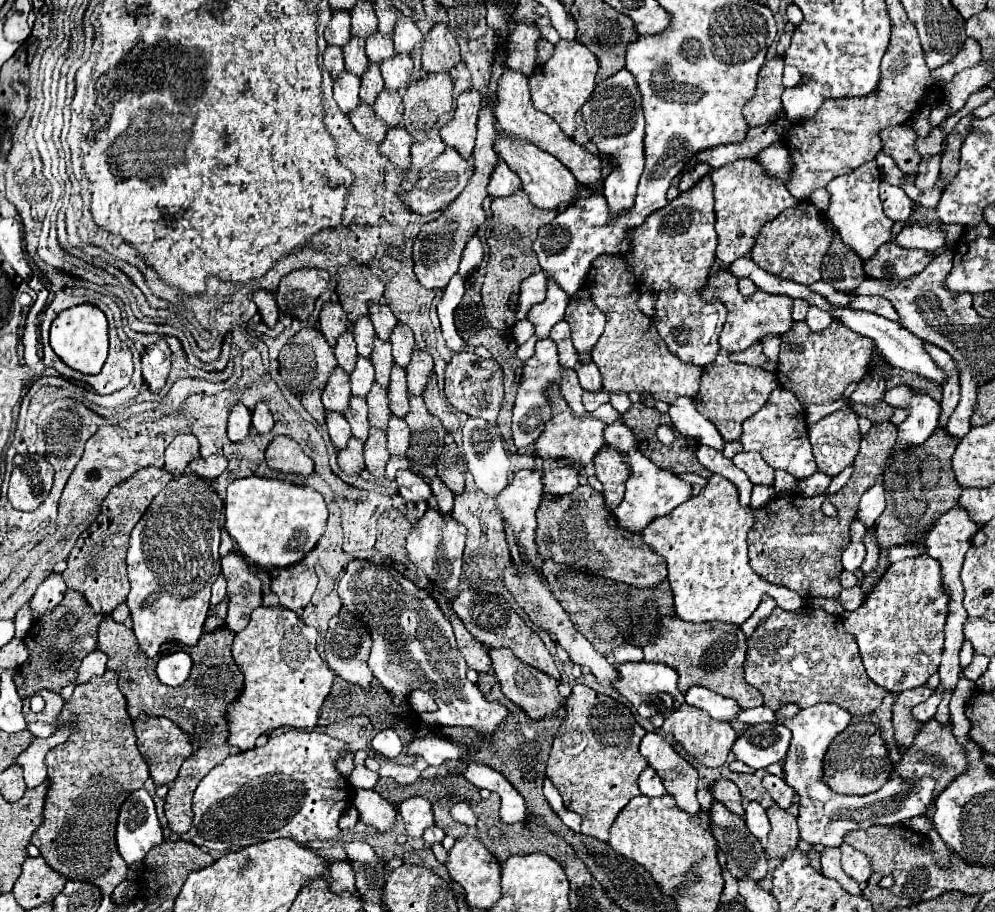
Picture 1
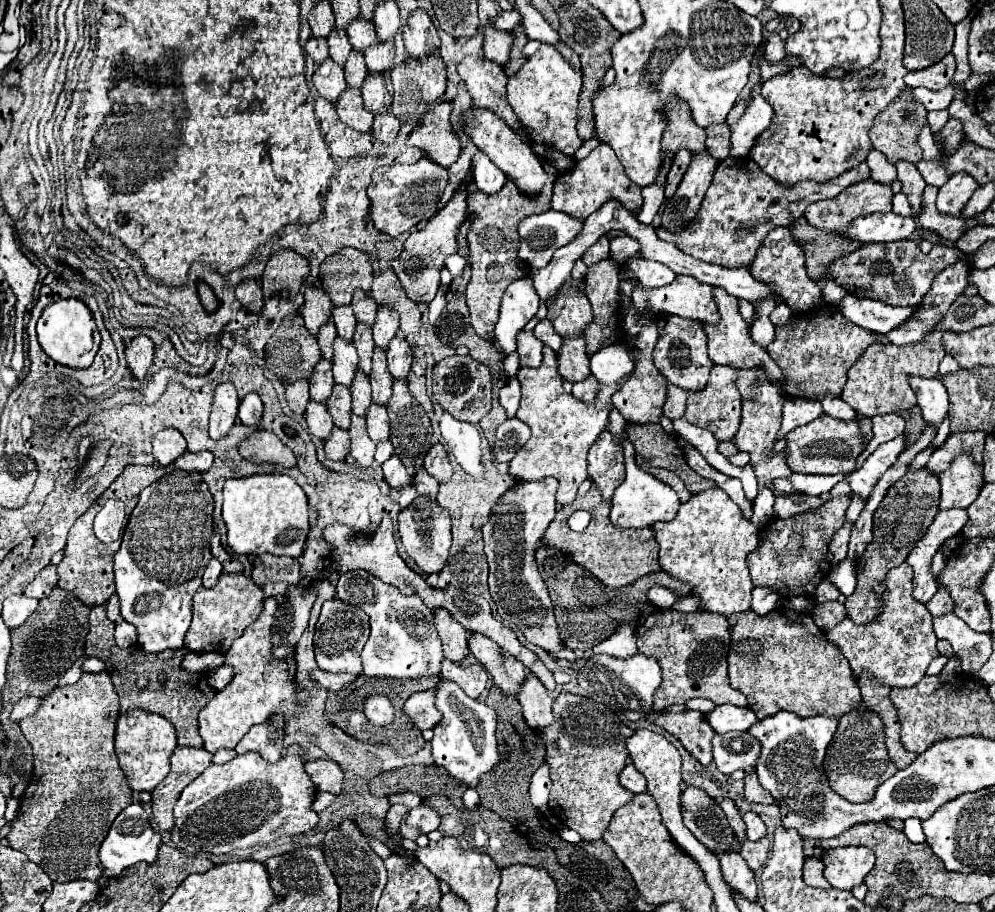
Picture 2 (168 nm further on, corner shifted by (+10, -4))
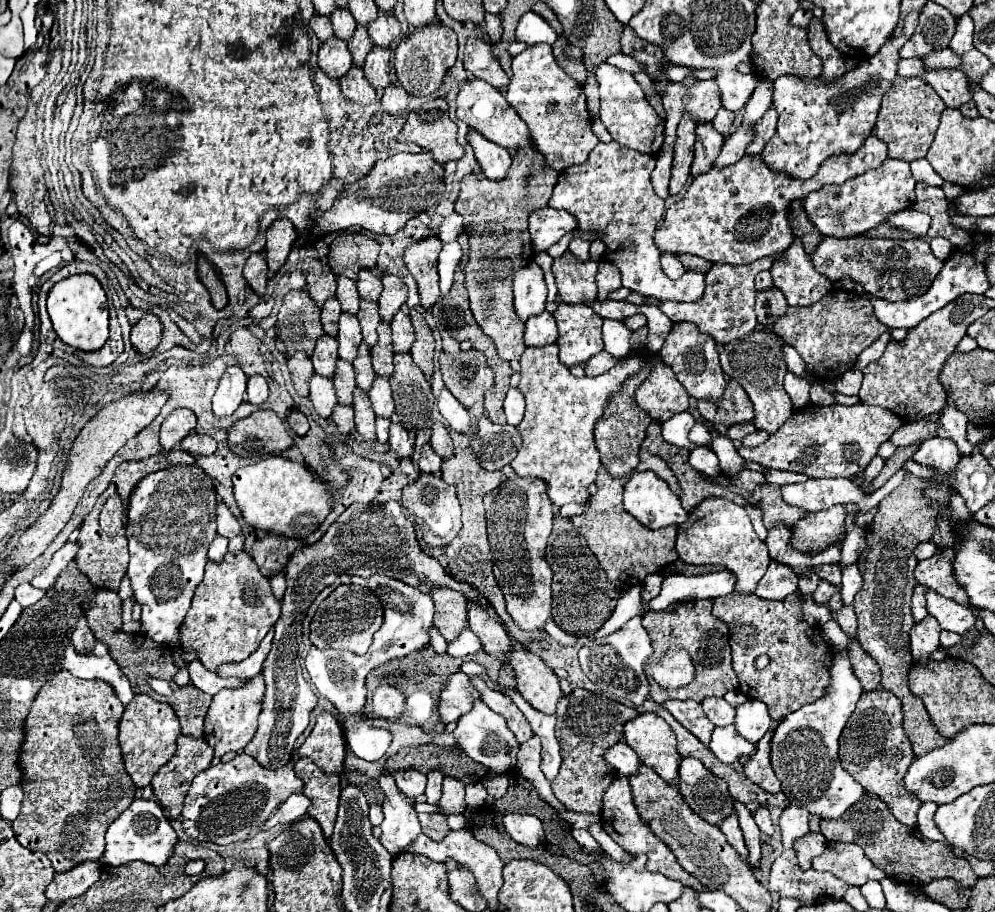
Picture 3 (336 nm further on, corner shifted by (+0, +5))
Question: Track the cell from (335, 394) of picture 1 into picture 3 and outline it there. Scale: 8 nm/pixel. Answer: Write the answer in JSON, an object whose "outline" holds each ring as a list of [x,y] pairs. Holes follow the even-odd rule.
{"outline":[[[323,334],[315,344],[311,360],[317,374],[331,378],[335,372],[335,360],[337,360],[337,340],[329,334]]]}

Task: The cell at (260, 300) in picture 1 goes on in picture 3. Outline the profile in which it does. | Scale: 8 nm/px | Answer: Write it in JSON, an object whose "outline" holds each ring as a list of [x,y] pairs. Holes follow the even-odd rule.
{"outline":[[[251,254],[247,258],[247,264],[243,268],[243,276],[247,280],[247,284],[257,292],[257,294],[263,294],[265,292],[265,286],[267,286],[267,262],[263,258],[263,254]]]}

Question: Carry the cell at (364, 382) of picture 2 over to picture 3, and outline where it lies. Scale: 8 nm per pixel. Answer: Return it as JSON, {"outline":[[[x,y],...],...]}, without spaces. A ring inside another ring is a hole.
{"outline":[[[365,342],[359,344],[357,348],[357,358],[353,360],[353,366],[355,366],[355,380],[357,380],[357,386],[361,390],[369,390],[373,380],[375,380],[375,370],[371,366],[371,354],[369,354],[369,346]]]}

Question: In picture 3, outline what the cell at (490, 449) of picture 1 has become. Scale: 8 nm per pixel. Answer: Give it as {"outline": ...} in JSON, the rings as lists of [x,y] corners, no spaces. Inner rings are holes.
{"outline":[[[447,388],[441,390],[437,404],[439,404],[441,416],[449,422],[449,426],[453,430],[463,432],[463,434],[471,434],[471,418],[467,414],[467,410],[459,404],[459,400]]]}

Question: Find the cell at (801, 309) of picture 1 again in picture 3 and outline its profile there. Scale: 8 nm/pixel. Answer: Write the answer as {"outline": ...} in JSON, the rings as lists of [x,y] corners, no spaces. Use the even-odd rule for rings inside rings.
{"outline":[[[769,288],[769,290],[757,290],[757,302],[755,302],[755,314],[757,314],[757,322],[763,326],[773,326],[775,320],[779,316],[783,316],[783,312],[787,310],[787,300],[783,296],[783,292],[779,292],[777,288]]]}

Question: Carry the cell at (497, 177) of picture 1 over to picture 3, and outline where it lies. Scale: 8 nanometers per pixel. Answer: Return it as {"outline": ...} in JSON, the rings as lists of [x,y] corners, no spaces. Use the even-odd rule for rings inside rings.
{"outline":[[[469,130],[467,142],[473,146],[475,158],[483,174],[491,180],[503,180],[503,176],[507,174],[507,168],[511,166],[511,154],[507,152],[507,148],[493,144],[485,136],[481,136],[477,130]]]}

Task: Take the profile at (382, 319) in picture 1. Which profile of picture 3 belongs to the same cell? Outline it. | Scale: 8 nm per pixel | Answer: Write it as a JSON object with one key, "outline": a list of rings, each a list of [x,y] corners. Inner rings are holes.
{"outline":[[[363,268],[363,272],[359,272],[359,278],[357,278],[357,290],[361,298],[377,302],[383,288],[381,288],[381,280],[371,270]]]}

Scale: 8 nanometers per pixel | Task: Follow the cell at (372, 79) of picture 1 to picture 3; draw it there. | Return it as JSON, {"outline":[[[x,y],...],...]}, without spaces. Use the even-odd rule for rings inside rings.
{"outline":[[[357,26],[355,34],[347,40],[347,44],[349,44],[349,52],[353,54],[353,64],[355,66],[361,66],[367,52],[371,52],[371,48],[373,48],[373,42],[371,42],[365,26]]]}

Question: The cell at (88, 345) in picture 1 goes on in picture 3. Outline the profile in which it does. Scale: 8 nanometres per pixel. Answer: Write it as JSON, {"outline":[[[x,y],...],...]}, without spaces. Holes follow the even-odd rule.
{"outline":[[[75,274],[57,282],[49,290],[47,312],[51,316],[55,332],[65,344],[85,352],[93,352],[93,350],[99,350],[103,342],[107,342],[107,336],[109,336],[107,296],[93,274]]]}

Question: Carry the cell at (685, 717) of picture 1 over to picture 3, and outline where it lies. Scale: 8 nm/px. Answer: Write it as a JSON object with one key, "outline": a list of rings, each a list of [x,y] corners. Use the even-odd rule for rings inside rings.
{"outline":[[[667,700],[665,708],[673,714],[673,718],[683,724],[693,736],[697,736],[705,746],[709,746],[709,738],[713,732],[713,722],[705,716],[703,708],[695,700]]]}

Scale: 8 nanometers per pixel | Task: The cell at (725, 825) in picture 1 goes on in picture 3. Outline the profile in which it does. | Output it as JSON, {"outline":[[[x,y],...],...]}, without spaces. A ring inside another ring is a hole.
{"outline":[[[681,758],[679,792],[695,814],[715,826],[733,812],[733,798],[725,780],[711,774],[697,758]]]}

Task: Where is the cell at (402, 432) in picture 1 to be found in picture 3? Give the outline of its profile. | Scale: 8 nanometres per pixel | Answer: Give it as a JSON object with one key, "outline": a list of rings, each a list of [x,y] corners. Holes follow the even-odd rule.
{"outline":[[[377,376],[367,394],[369,394],[369,398],[371,398],[371,404],[373,404],[375,414],[377,414],[377,416],[383,416],[383,418],[391,418],[395,404],[393,404],[389,380],[387,380],[385,376]]]}

